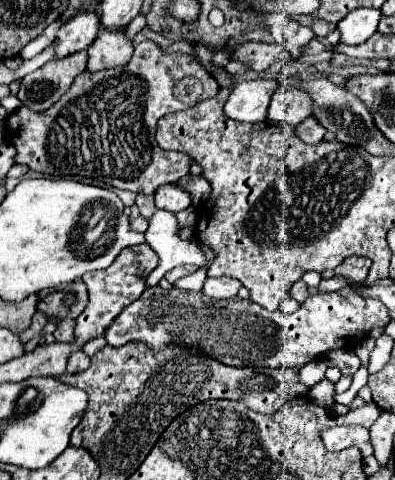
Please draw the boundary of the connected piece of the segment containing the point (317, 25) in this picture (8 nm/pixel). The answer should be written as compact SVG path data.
M295 16L295 20L301 20L303 26L311 28L315 32L315 36L327 36L335 26L327 24L325 20L315 20L315 18L309 18L309 16Z

